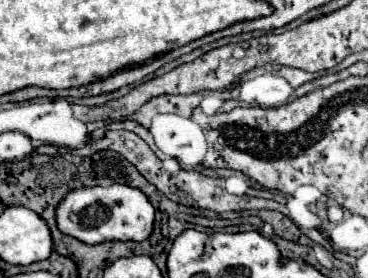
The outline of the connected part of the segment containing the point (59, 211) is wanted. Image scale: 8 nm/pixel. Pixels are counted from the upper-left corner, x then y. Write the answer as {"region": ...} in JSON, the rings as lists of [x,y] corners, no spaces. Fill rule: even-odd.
{"region":[[[114,184],[108,188],[78,188],[68,192],[68,196],[60,202],[60,208],[56,208],[56,220],[58,228],[78,238],[86,244],[100,244],[100,242],[142,242],[146,240],[154,230],[154,206],[150,204],[148,196],[132,186],[126,184]],[[142,216],[148,216],[148,230],[142,224]]]}

